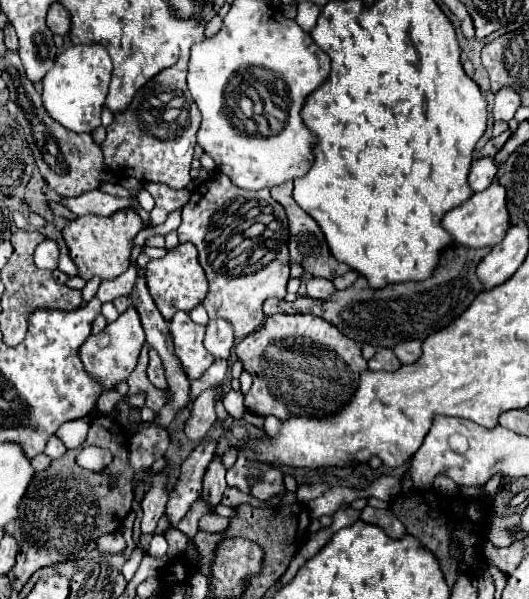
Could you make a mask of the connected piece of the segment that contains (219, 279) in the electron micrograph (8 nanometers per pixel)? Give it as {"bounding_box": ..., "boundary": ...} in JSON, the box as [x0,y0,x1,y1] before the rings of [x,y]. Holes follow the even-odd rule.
{"bounding_box":[178,172,290,338],"boundary":[[[216,172],[206,182],[202,182],[190,196],[188,204],[182,208],[182,224],[178,226],[180,242],[192,242],[198,248],[200,264],[208,278],[208,294],[204,298],[204,308],[210,318],[226,318],[234,326],[234,336],[244,338],[252,334],[264,320],[262,302],[266,298],[284,300],[286,284],[290,278],[288,268],[288,218],[284,208],[272,200],[270,190],[260,192],[242,190],[226,178],[226,174]],[[264,232],[272,234],[268,240],[270,250],[276,252],[274,260],[262,270],[244,274],[236,266],[236,246],[246,238],[262,238]]]}

